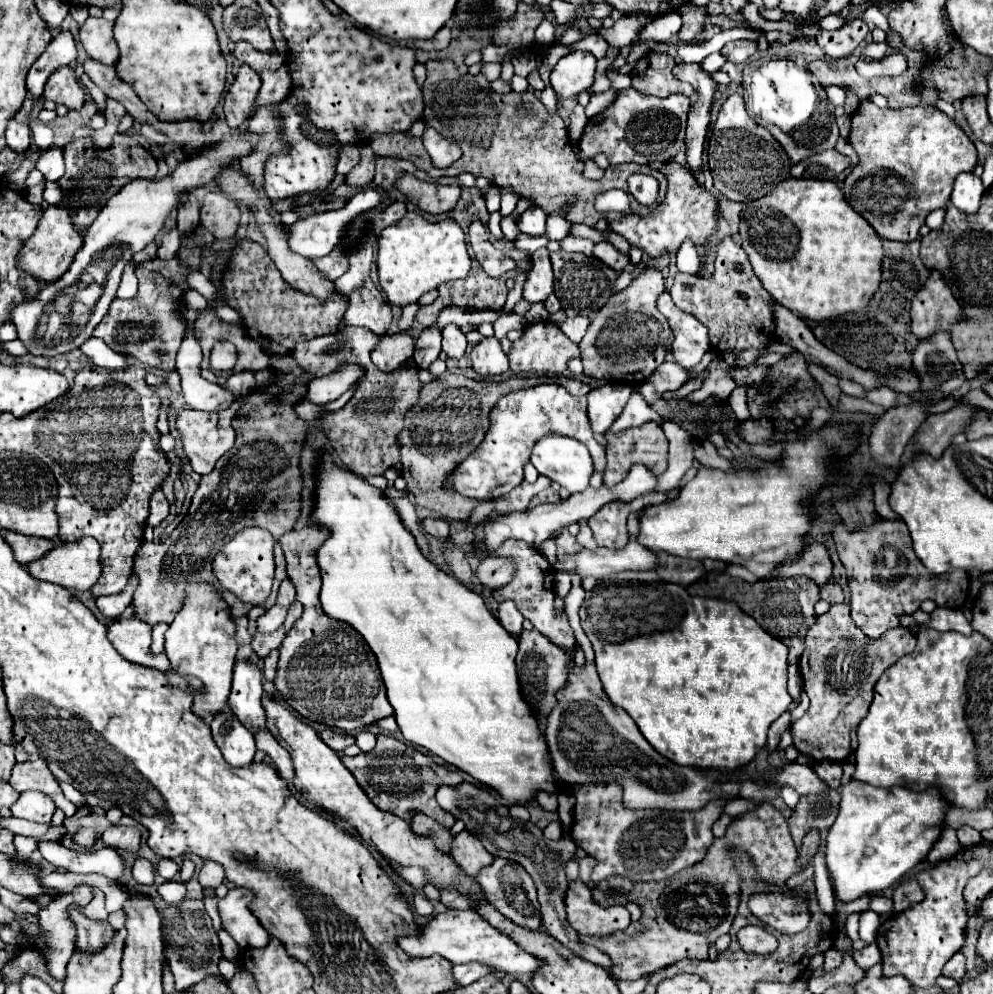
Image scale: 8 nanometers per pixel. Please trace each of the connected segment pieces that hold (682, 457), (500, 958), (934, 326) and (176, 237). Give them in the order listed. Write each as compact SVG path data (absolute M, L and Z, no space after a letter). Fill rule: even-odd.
M664 420L662 428L669 441L668 470L658 476L656 492L670 492L672 488L676 488L680 484L684 474L692 466L694 450L692 450L692 436L682 426L682 422Z
M448 910L444 914L436 914L428 924L422 926L420 936L406 936L398 940L400 948L408 956L434 956L440 954L452 964L466 964L466 962L480 962L484 966L492 966L504 970L508 974L532 974L542 966L542 960L534 958L532 954L524 952L506 932L490 926L482 916L474 910Z
M930 270L926 284L914 294L910 304L912 332L918 338L928 338L936 330L948 330L960 316L958 300L954 298L950 284L938 270Z
M174 228L174 230L168 230L168 232L162 236L162 242L160 242L156 254L158 258L168 261L176 256L179 248L180 234L178 234L178 230Z

